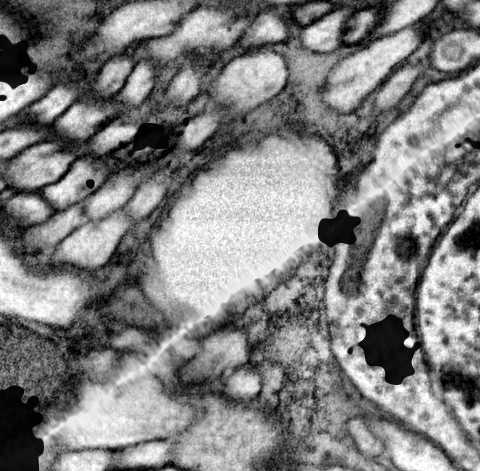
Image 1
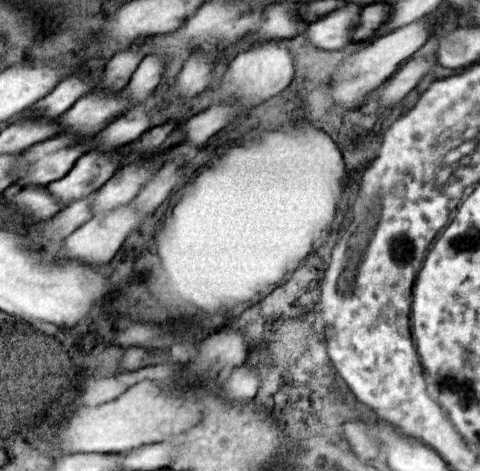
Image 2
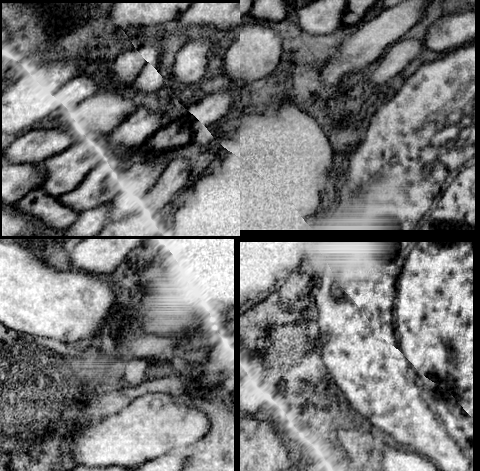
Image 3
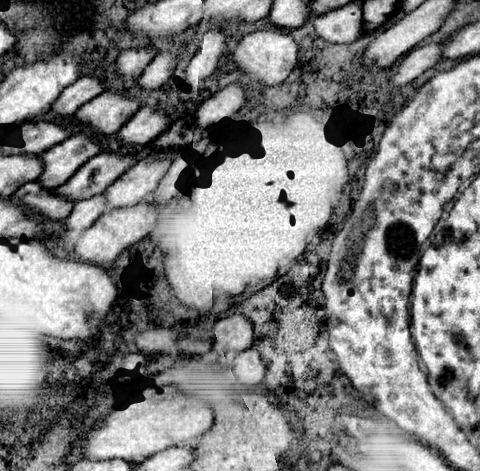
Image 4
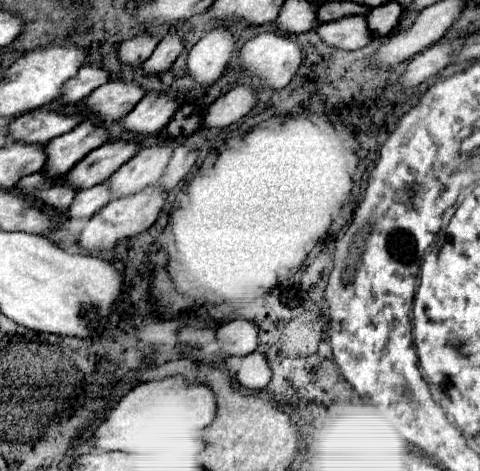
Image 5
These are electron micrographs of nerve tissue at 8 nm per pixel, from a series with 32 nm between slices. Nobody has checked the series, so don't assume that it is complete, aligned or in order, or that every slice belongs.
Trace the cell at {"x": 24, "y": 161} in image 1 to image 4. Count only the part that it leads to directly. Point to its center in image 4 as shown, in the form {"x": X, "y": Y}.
{"x": 64, "y": 159}

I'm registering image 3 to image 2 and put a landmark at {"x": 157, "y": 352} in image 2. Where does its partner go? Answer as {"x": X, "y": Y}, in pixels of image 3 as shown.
{"x": 159, "y": 365}

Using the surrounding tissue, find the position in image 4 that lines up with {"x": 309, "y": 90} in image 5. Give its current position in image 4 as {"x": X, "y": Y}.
{"x": 308, "y": 83}

